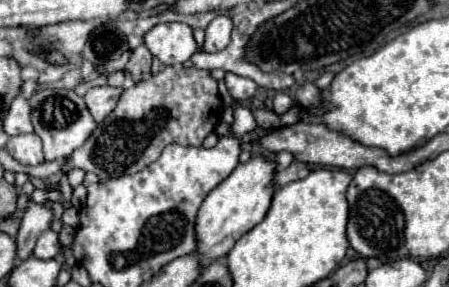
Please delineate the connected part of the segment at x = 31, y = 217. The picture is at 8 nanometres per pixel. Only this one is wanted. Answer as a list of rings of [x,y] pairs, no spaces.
[[[30,204],[22,216],[20,230],[16,236],[18,244],[18,258],[26,260],[34,252],[34,242],[42,232],[50,228],[50,222],[54,218],[54,210],[48,204]]]

